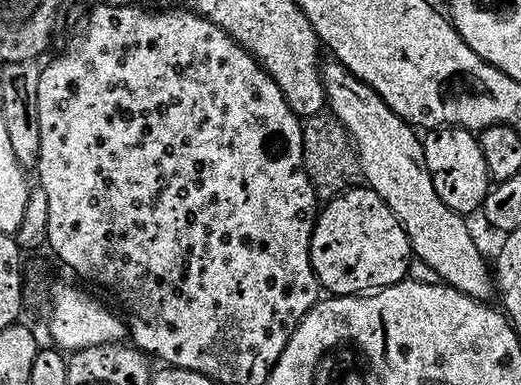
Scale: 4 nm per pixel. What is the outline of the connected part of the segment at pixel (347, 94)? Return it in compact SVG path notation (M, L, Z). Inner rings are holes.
M342 69L339 72L340 76L337 78L327 78L324 81L324 89L326 96L326 107L330 115L334 116L336 120L346 129L348 136L351 137L352 143L359 153L360 161L364 165L367 164L371 169L366 169L365 184L371 191L378 194L381 199L389 205L392 212L399 218L399 223L407 229L407 237L411 239L411 251L416 257L419 256L422 263L429 269L432 264L433 272L437 268L439 270L435 273L438 276L441 272L443 275L439 280L447 276L444 284L448 284L450 280L455 280L455 289L458 292L464 292L467 296L474 296L476 298L487 298L493 292L493 276L487 273L487 263L485 256L475 256L475 249L471 248L472 242L476 241L473 232L470 232L463 224L458 224L458 219L452 218L453 213L450 208L444 204L443 199L439 196L439 192L435 189L435 177L431 175L430 171L420 161L414 160L411 155L415 151L420 151L421 144L418 139L415 139L413 132L406 128L406 122L402 120L395 112L391 110L385 102L381 99L379 94L370 88L367 83L359 80L350 71Z

